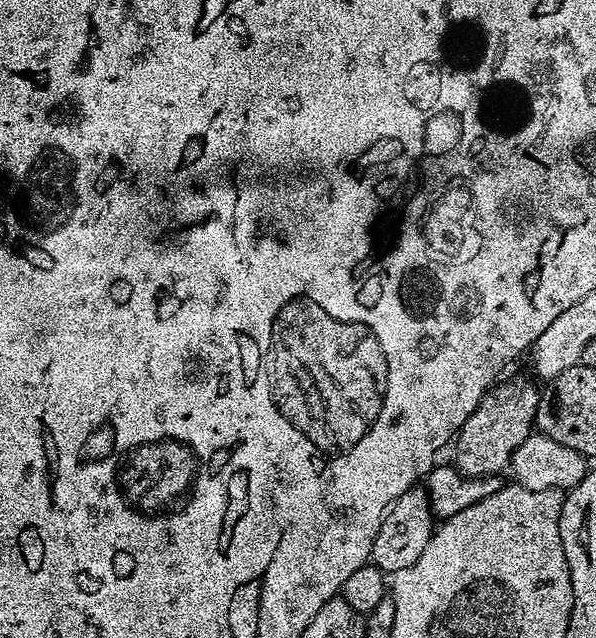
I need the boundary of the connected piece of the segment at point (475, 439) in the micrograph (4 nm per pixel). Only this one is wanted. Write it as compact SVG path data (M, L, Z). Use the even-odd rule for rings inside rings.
M508 381L497 384L485 393L478 407L462 423L454 438L455 468L465 477L495 477L509 468L516 448L532 436L536 424L536 409L542 397L528 381Z

